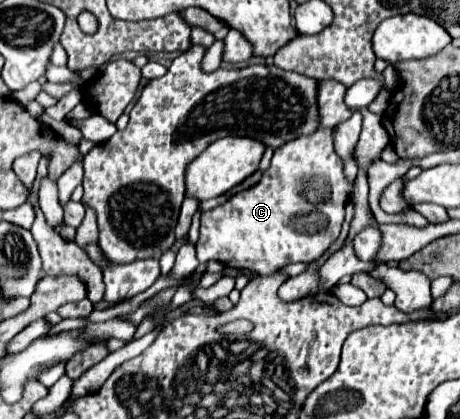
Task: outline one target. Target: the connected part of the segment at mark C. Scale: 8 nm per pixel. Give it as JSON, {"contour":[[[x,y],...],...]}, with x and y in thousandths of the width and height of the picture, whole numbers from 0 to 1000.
{"contour":[[[711,303],[689,308],[676,327],[650,327],[607,356],[598,356],[589,399],[572,413],[567,432],[515,465],[507,465],[493,484],[450,504],[437,513],[437,547],[433,547],[433,575],[428,575],[428,618],[433,628],[450,628],[454,618],[476,618],[485,632],[507,642],[546,642],[567,656],[593,656],[624,628],[672,628],[689,613],[698,613],[715,585],[737,566],[746,518],[750,518],[750,489],[754,456],[763,442],[754,442],[754,427],[746,418],[746,384],[724,356],[724,313]]]}

